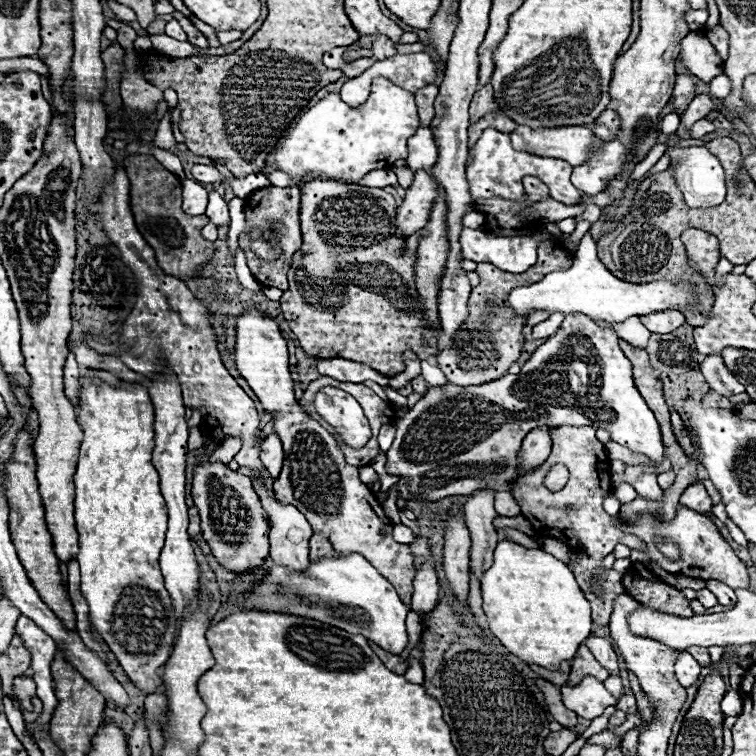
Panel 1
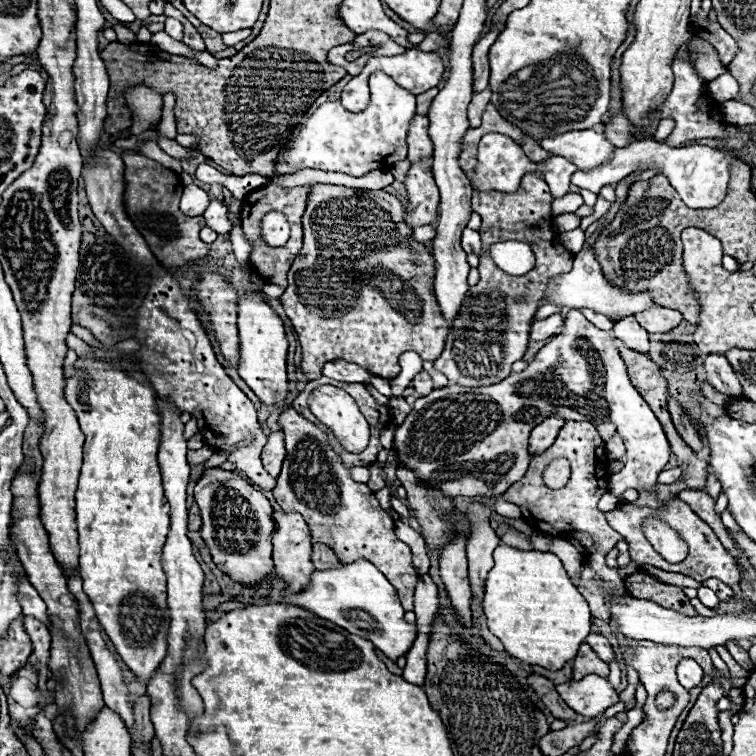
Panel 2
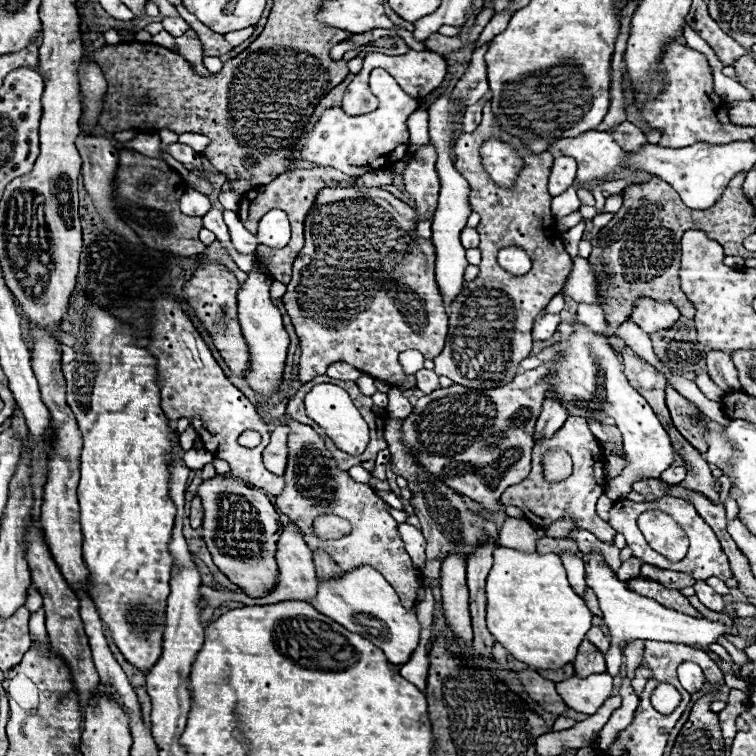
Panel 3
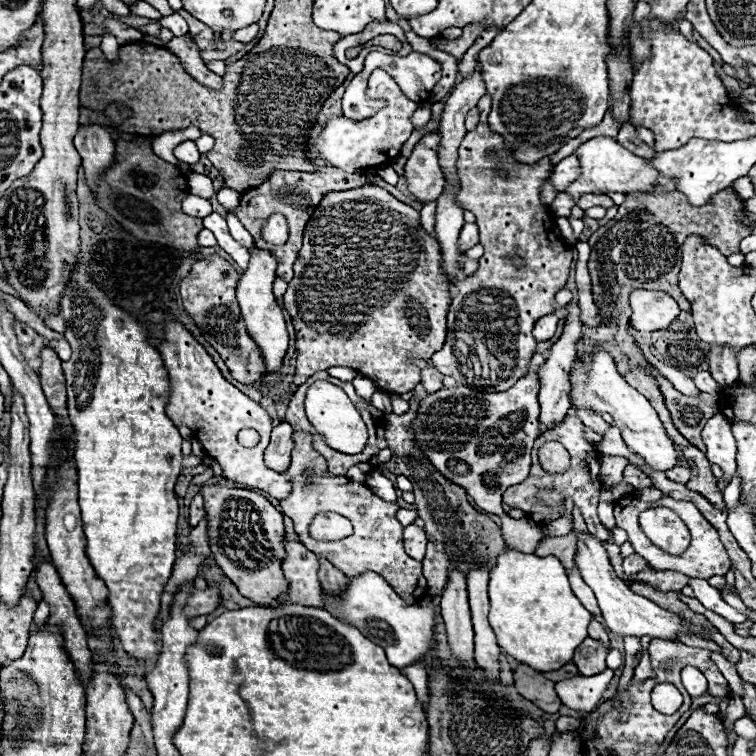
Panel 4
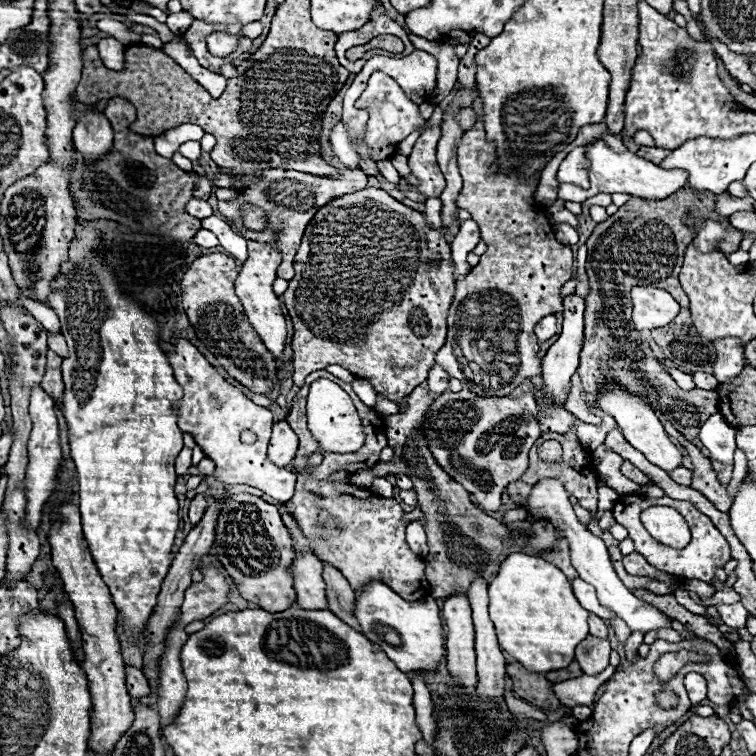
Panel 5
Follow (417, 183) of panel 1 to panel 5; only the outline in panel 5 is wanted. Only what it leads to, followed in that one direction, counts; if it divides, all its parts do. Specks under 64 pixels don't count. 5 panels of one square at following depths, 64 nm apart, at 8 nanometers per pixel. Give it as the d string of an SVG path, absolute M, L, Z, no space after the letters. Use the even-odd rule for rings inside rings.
M430 126L422 130L418 142L414 144L412 154L408 156L408 164L412 168L412 174L418 176L420 186L418 192L424 196L440 196L444 190L444 176L436 164L436 146L442 138L440 126Z

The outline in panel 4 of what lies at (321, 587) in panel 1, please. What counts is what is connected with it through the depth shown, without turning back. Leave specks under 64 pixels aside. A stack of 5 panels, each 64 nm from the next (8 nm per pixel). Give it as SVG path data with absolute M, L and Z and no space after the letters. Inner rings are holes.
M364 572L358 578L350 580L348 590L340 598L330 598L324 594L326 610L342 622L358 628L368 640L386 650L388 662L396 668L406 668L422 658L436 646L434 640L434 604L406 604L382 576L374 572Z

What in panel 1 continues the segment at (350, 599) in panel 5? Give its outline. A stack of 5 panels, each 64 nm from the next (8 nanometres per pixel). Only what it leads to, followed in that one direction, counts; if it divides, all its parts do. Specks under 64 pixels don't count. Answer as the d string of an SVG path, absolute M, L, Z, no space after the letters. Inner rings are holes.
M314 534L310 538L310 560L320 560L320 556L336 556L332 544L322 534Z

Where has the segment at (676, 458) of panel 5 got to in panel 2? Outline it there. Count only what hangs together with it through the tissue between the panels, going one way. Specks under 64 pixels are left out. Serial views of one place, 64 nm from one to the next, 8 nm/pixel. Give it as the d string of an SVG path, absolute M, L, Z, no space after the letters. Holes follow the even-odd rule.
M570 310L564 322L564 332L554 336L530 362L526 370L520 374L510 374L506 380L480 386L480 388L466 388L458 384L448 384L446 388L432 390L428 396L418 398L412 412L406 420L396 428L394 436L394 454L406 466L412 468L422 482L430 484L432 488L442 490L448 496L472 496L472 498L496 498L506 492L510 484L522 480L528 470L530 460L524 458L522 452L528 448L530 432L536 424L540 424L546 416L556 410L564 420L578 420L578 422L592 422L594 426L602 422L614 422L618 434L626 446L626 464L624 468L610 476L610 494L620 498L628 488L650 488L656 484L658 474L670 460L670 444L662 430L662 424L648 408L644 398L636 392L630 384L626 364L614 346L614 338L610 332L594 328L578 310ZM542 366L548 366L544 372ZM488 402L496 404L498 408L488 408Z

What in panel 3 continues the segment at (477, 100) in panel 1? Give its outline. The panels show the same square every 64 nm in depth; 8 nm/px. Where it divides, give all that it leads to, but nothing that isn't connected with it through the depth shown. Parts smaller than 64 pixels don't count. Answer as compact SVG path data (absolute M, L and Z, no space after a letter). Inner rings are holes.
M490 92L480 100L476 102L476 106L468 106L466 114L464 114L464 132L472 132L478 124L480 124L480 118L482 118L482 104L490 98Z

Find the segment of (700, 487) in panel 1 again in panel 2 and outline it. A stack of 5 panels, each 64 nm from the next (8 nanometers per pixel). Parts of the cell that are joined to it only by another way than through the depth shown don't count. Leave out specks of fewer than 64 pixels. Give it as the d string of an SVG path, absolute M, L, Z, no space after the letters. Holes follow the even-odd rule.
M682 490L678 496L680 496L680 500L688 502L690 508L692 508L704 522L710 524L710 528L716 532L716 536L720 538L720 542L724 544L724 548L728 548L728 552L740 562L740 552L738 552L738 548L736 548L734 540L728 536L728 530L726 530L726 526L722 524L720 516L718 516L718 512L716 512L716 508L714 508L714 506L716 506L716 500L710 498L710 496L708 496L706 492L702 492L702 490Z

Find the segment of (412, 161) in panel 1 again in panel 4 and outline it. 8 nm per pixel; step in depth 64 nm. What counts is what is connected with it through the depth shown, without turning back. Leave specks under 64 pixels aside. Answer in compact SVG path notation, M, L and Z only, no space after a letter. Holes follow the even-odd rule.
M428 104L420 106L420 108L414 112L414 126L416 126L416 128L422 128L422 126L430 120L430 116L432 116L430 106L428 106Z

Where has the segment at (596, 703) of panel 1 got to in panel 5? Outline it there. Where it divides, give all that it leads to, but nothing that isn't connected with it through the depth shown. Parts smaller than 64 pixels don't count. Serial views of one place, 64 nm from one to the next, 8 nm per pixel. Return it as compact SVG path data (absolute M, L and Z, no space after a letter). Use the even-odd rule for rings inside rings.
M608 666L606 670L602 670L600 674L594 674L594 676L582 674L580 678L570 678L570 680L564 680L564 682L556 682L556 684L552 684L552 690L564 706L570 706L570 708L574 708L576 704L592 706L598 688L606 680L610 680L614 672L616 672L616 668Z

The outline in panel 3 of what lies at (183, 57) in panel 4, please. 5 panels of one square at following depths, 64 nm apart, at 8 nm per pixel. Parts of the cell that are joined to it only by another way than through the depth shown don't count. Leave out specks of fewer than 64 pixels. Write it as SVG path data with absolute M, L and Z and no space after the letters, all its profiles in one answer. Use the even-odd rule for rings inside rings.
M188 30L184 36L176 38L176 52L180 52L180 56L184 56L184 60L188 60L188 64L192 64L192 70L196 74L212 76L202 64L202 44L192 30Z

